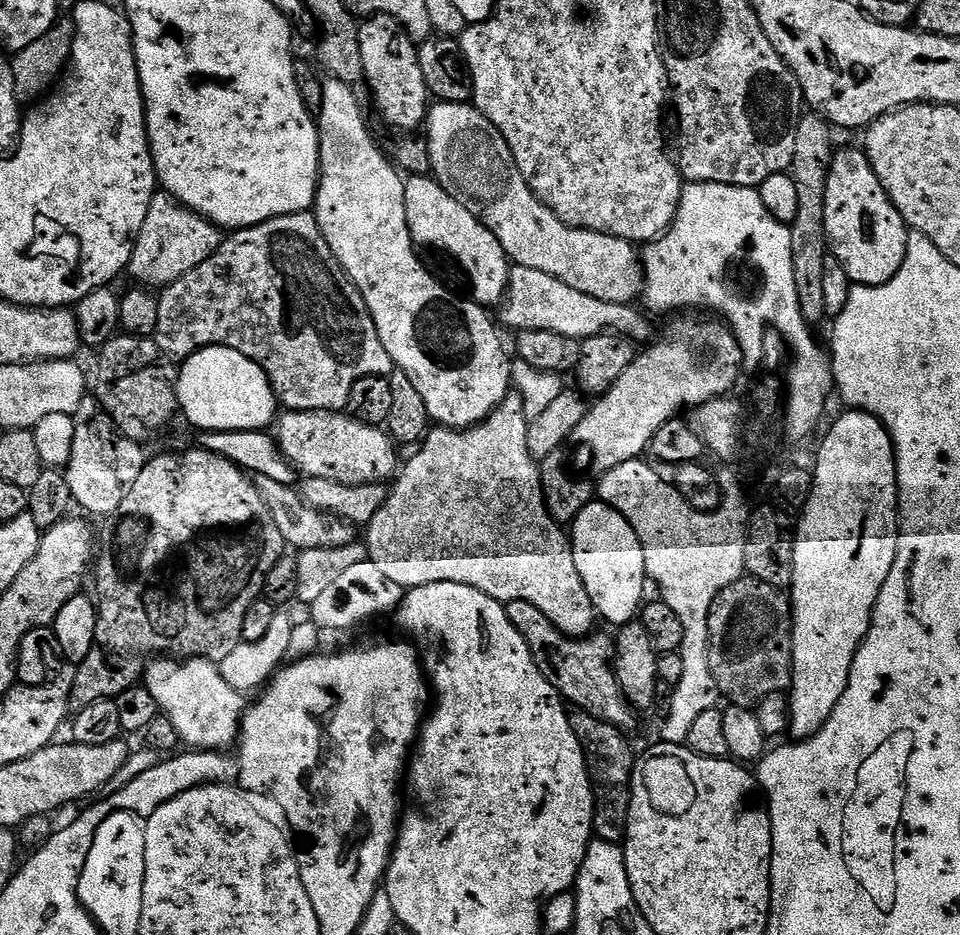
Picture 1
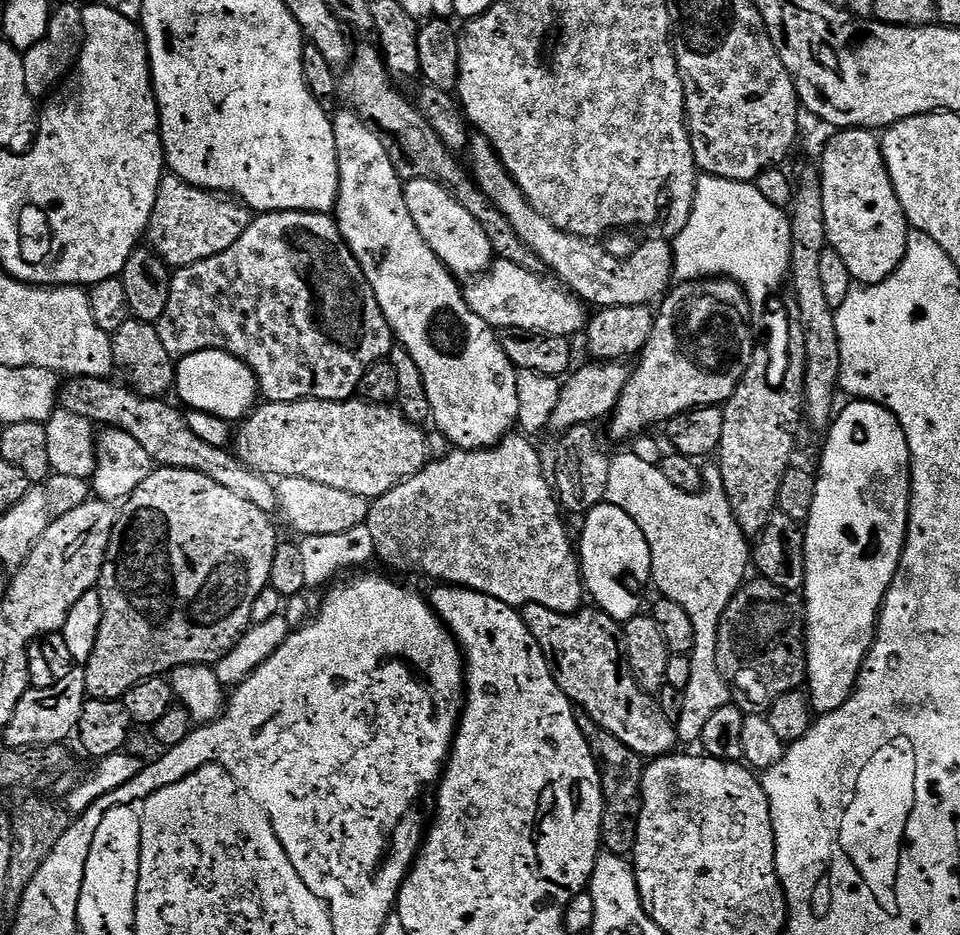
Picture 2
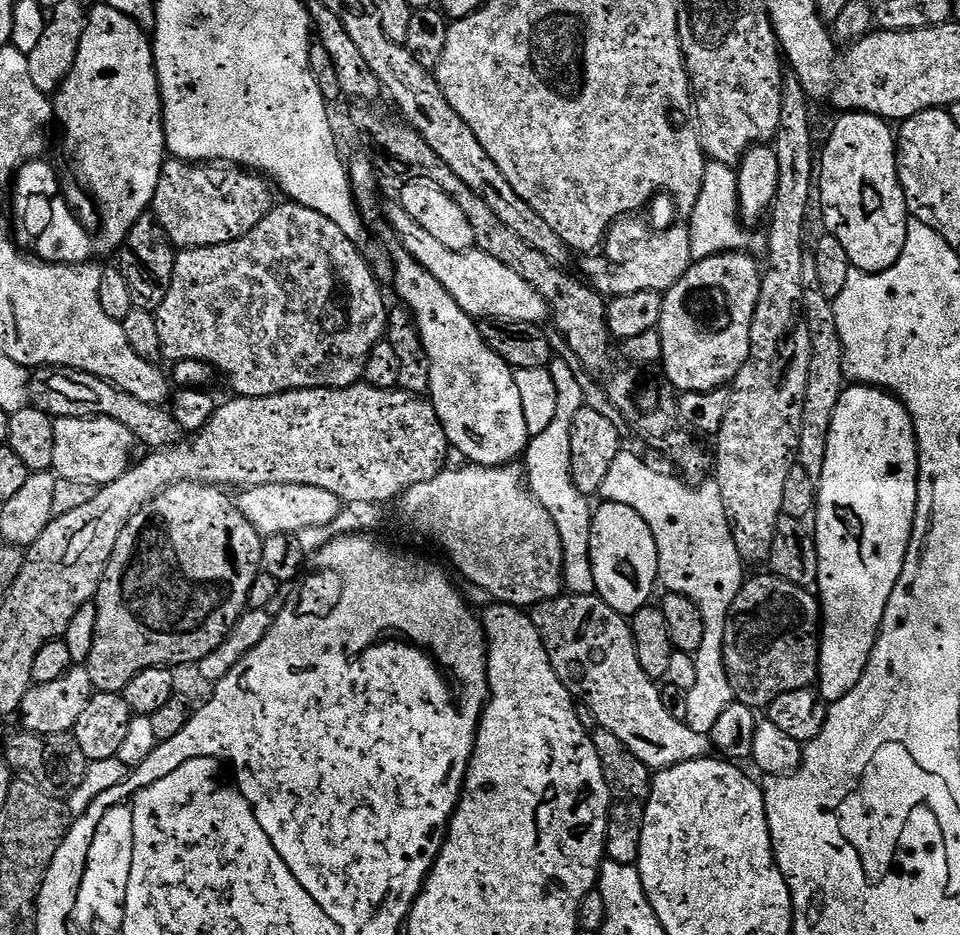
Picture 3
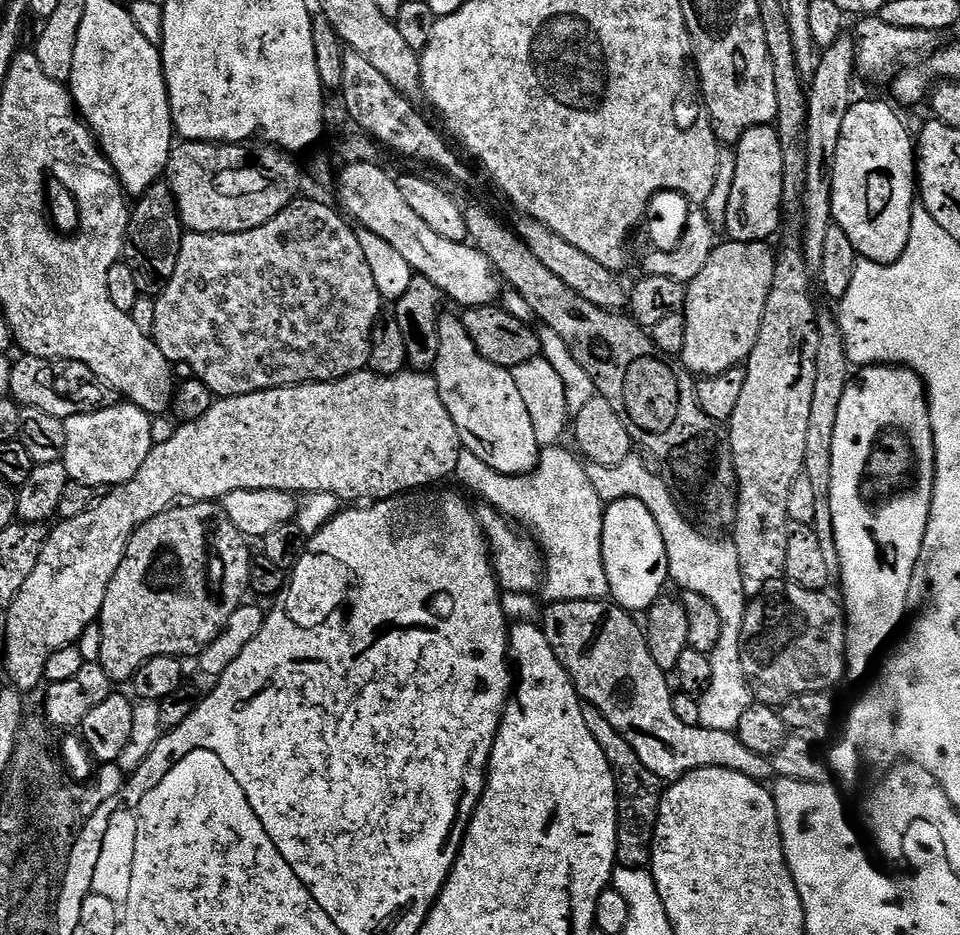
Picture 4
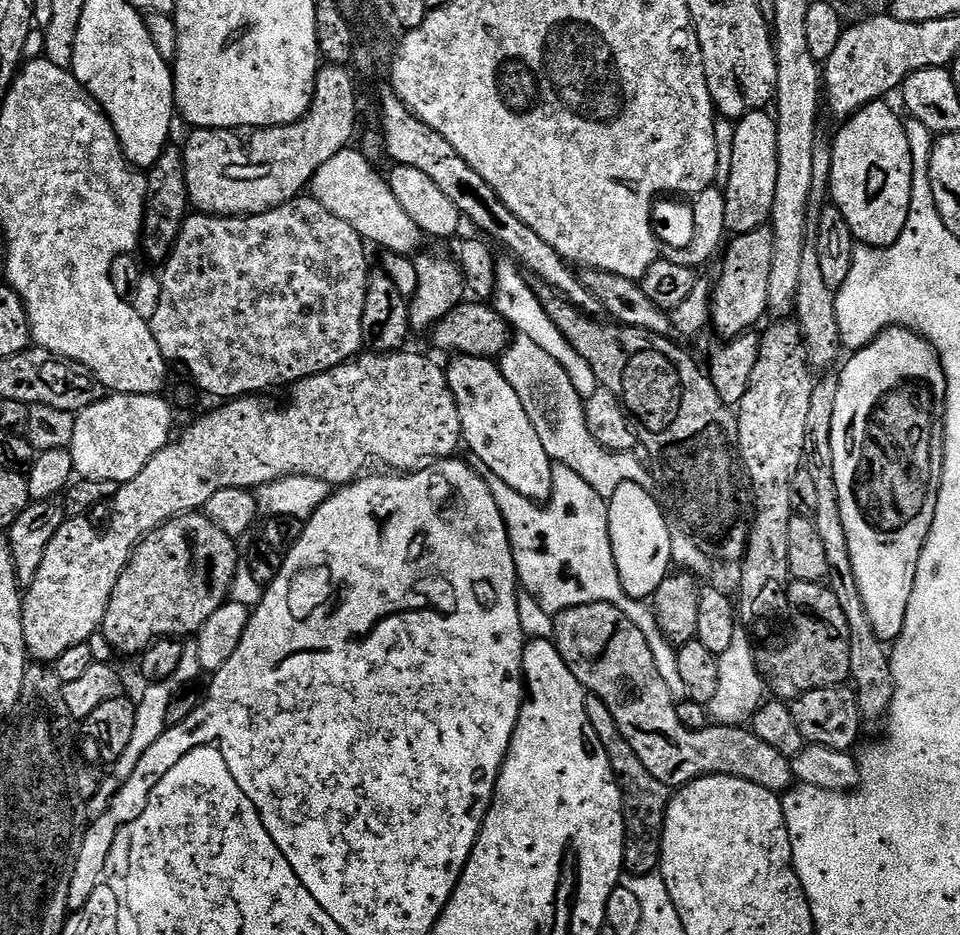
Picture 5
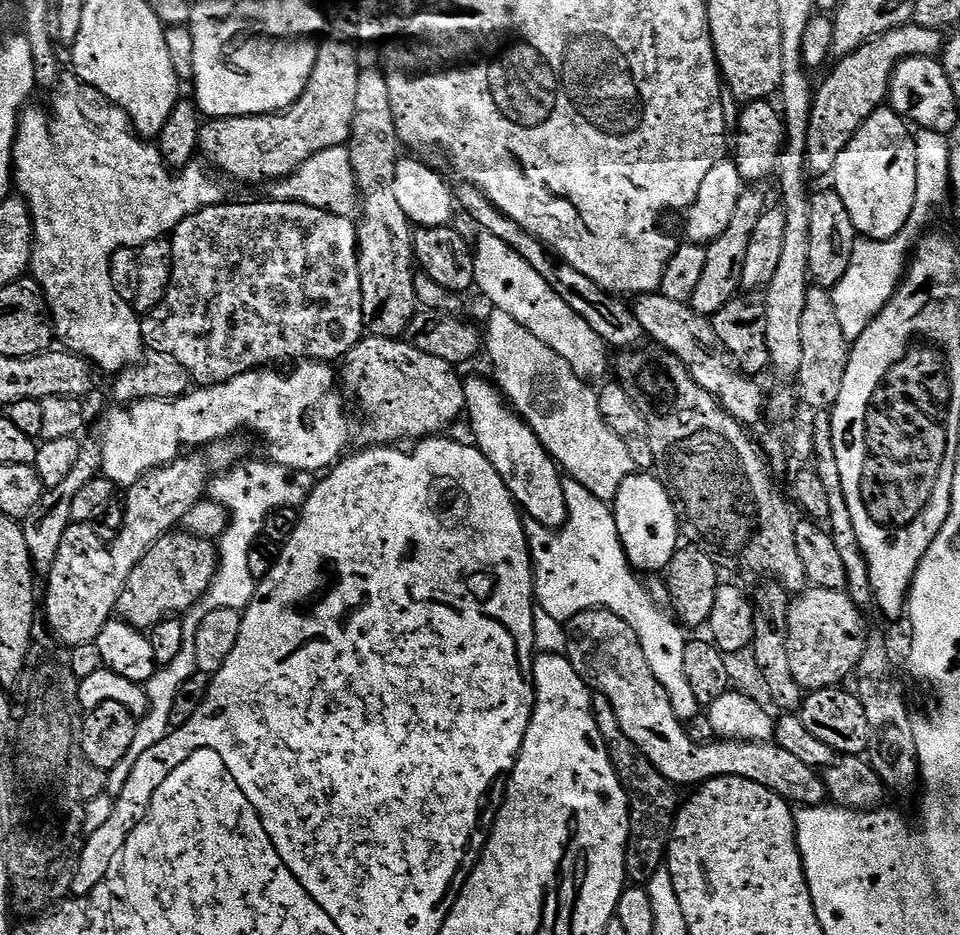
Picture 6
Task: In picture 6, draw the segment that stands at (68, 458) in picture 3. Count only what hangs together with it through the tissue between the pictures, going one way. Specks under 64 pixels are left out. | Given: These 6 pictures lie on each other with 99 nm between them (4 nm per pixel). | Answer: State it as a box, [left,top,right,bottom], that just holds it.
[99,360,352,486]

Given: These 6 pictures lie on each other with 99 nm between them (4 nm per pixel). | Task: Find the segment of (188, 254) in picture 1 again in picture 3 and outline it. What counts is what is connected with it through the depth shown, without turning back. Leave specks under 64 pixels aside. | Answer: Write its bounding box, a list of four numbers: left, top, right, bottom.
[150,158,274,250]

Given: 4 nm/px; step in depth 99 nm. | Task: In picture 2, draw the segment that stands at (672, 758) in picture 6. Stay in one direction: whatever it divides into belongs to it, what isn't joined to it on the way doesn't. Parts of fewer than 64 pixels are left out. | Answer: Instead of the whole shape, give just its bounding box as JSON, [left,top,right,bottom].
[522,604,678,758]

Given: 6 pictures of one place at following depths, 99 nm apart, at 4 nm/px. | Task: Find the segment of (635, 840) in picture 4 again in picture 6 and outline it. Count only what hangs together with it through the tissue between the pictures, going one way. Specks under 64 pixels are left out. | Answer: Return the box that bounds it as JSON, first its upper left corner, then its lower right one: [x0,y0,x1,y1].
[592,695,678,886]

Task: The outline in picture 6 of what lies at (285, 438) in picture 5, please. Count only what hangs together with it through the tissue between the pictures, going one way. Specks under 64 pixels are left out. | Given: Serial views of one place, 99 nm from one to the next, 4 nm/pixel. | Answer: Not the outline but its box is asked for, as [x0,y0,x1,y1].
[42,335,465,646]

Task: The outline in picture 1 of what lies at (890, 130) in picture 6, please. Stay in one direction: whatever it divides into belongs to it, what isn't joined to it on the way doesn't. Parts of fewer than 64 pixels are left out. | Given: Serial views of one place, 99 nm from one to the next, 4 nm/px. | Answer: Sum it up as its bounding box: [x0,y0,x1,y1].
[824,148,910,288]

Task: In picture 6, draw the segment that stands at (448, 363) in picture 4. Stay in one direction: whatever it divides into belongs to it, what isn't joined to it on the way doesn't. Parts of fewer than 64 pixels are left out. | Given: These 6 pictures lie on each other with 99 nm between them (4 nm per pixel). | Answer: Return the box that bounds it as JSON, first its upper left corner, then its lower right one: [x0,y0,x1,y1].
[464,376,568,528]

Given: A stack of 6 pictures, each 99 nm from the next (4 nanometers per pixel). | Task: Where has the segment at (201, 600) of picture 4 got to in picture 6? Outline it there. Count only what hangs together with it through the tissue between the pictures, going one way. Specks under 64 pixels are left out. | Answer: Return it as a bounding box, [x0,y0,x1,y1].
[116,530,220,630]

